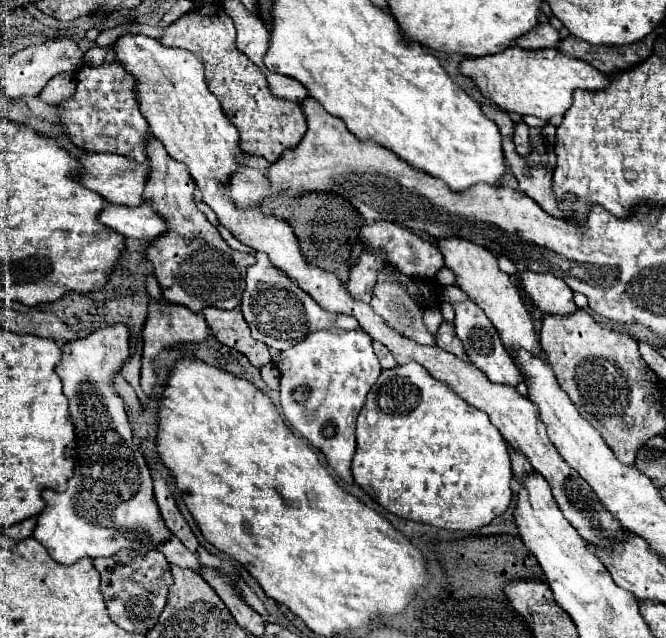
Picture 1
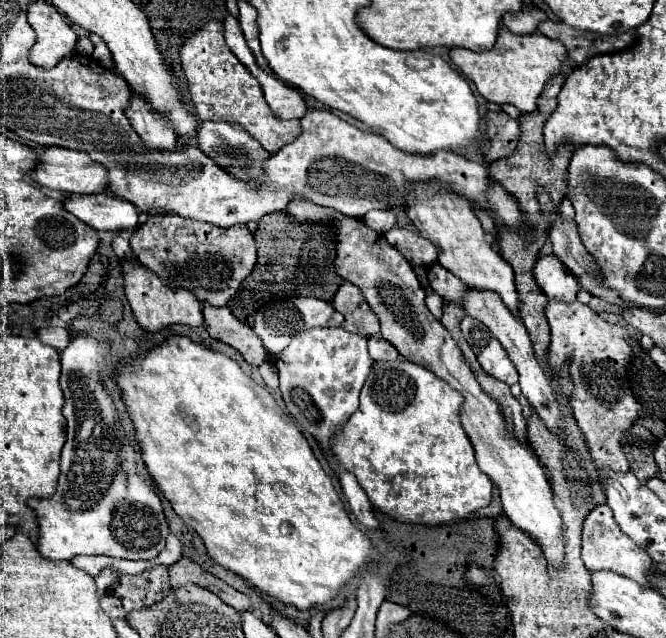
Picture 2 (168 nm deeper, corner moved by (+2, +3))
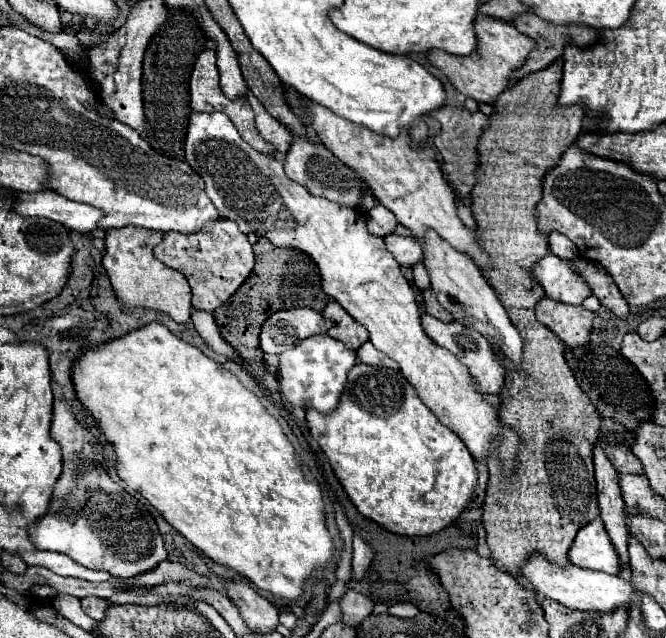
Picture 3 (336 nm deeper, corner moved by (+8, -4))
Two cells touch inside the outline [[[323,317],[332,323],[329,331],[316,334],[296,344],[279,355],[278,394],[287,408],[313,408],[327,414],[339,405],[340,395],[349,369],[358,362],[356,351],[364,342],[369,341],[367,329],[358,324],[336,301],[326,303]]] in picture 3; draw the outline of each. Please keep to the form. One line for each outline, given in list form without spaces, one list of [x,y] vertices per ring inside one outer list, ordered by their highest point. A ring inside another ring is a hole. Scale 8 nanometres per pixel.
[[[336,301],[326,303],[322,315],[332,323],[326,334],[342,342],[346,348],[357,351],[364,342],[369,341],[367,329],[351,318]]]
[[[323,333],[313,335],[296,344],[290,350],[281,353],[279,361],[278,375],[276,375],[279,381],[278,394],[285,406],[289,409],[294,409],[298,406],[305,411],[313,408],[318,410],[318,412],[322,412],[322,414],[327,414],[328,412],[333,412],[339,405],[342,388],[344,388],[344,384],[348,380],[347,373],[358,362],[358,357],[356,351],[346,348],[339,340],[334,340],[330,338],[329,334]]]

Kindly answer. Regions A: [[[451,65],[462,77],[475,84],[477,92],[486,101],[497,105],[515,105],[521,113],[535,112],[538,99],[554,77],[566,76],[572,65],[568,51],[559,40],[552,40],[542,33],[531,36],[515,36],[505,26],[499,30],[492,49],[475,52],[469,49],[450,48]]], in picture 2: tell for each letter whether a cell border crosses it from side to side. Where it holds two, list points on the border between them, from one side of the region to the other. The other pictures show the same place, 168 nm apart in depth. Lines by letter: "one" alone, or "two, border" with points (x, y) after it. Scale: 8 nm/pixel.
A: one

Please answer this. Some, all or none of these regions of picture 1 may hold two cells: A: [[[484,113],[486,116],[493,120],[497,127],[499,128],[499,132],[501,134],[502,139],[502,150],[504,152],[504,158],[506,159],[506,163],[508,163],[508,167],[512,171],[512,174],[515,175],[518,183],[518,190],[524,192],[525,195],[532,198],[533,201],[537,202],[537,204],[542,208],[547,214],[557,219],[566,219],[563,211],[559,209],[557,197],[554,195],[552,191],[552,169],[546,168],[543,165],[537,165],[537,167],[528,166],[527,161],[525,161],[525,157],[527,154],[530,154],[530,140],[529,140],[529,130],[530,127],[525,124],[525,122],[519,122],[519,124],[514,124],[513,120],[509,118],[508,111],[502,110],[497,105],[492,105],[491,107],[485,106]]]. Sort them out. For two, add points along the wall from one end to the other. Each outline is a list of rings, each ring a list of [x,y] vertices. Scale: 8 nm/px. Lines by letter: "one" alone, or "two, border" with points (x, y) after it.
A: two, border (514, 124), (512, 142), (514, 149), (523, 157)

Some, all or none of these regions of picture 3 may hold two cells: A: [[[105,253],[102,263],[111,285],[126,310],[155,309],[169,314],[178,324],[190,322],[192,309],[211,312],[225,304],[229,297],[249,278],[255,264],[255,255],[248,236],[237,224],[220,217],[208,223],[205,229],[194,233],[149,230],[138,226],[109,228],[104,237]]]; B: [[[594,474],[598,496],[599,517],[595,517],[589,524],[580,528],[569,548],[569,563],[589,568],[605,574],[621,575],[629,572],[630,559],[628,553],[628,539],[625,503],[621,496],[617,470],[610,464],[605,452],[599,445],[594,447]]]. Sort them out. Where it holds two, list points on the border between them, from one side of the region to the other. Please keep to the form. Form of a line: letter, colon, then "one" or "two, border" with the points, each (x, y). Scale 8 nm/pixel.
A: two, border (164, 233), (160, 242), (152, 249), (152, 253), (186, 279), (191, 293), (192, 308)
B: two, border (600, 516), (601, 523), (604, 526), (610, 543), (614, 547), (623, 572)

